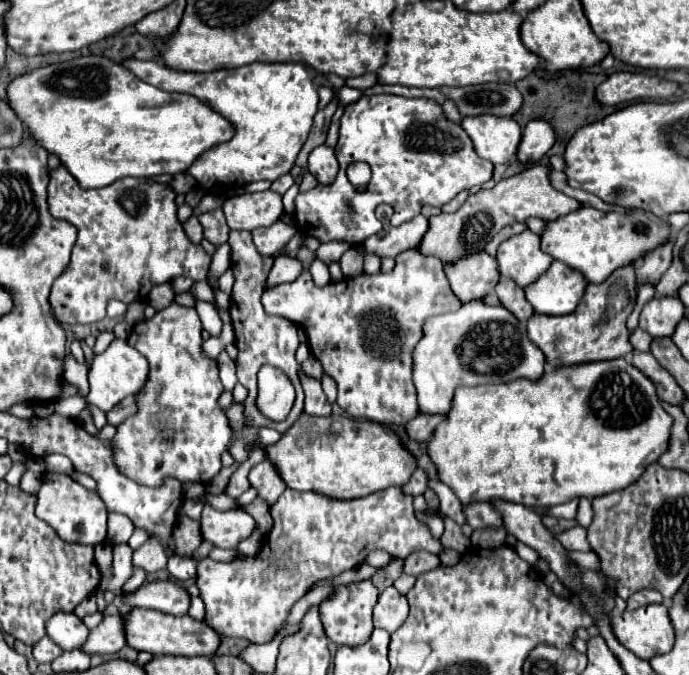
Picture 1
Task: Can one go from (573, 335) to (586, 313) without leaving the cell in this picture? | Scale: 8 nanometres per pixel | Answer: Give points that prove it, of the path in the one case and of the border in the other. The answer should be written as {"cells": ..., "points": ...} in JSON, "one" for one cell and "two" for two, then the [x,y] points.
{"cells":"one","points":[[580,338]]}

